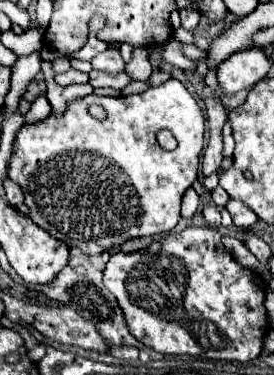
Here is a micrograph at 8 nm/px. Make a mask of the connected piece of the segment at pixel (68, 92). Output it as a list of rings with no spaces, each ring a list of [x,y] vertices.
[[[42,60],[41,71],[46,79],[46,97],[52,105],[52,111],[60,113],[70,101],[76,101],[78,97],[84,97],[88,93],[92,93],[92,87],[86,83],[86,85],[68,85],[68,87],[60,87],[56,81],[54,81],[55,73],[52,70],[51,62],[49,60]]]

